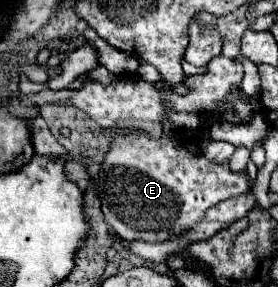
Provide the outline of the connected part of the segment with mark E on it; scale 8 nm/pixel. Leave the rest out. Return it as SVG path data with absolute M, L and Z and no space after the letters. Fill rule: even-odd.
M122 128L114 134L96 188L106 222L126 242L166 242L194 228L210 206L250 190L246 172L234 174L228 164L208 162L196 140L182 140L178 148L174 138L156 140L138 128Z

